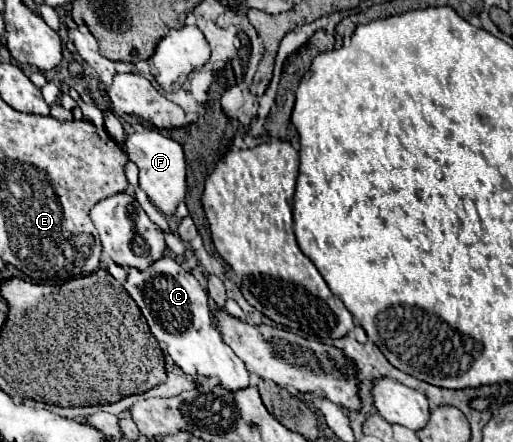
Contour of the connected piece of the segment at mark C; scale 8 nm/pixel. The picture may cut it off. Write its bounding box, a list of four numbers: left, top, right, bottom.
[125,256,249,390]

